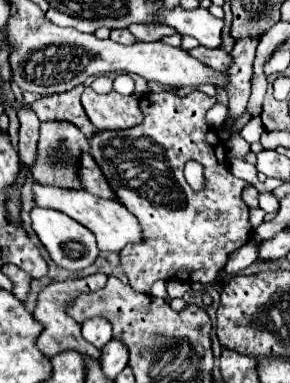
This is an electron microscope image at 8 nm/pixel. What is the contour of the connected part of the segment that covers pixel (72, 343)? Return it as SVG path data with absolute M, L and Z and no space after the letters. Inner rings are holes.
M94 273L94 275L88 275L86 279L74 279L74 281L60 281L60 283L52 283L48 287L44 287L38 295L38 303L36 303L36 311L34 311L34 319L40 321L44 325L44 331L42 335L38 337L38 347L40 351L44 351L48 357L54 357L56 353L64 353L64 351L78 351L82 355L88 355L88 357L96 357L96 361L100 361L100 349L88 345L82 335L80 335L80 325L66 313L68 305L72 301L76 301L78 295L82 293L94 293L98 289L102 289L106 285L106 279L108 275L102 275L102 273Z

